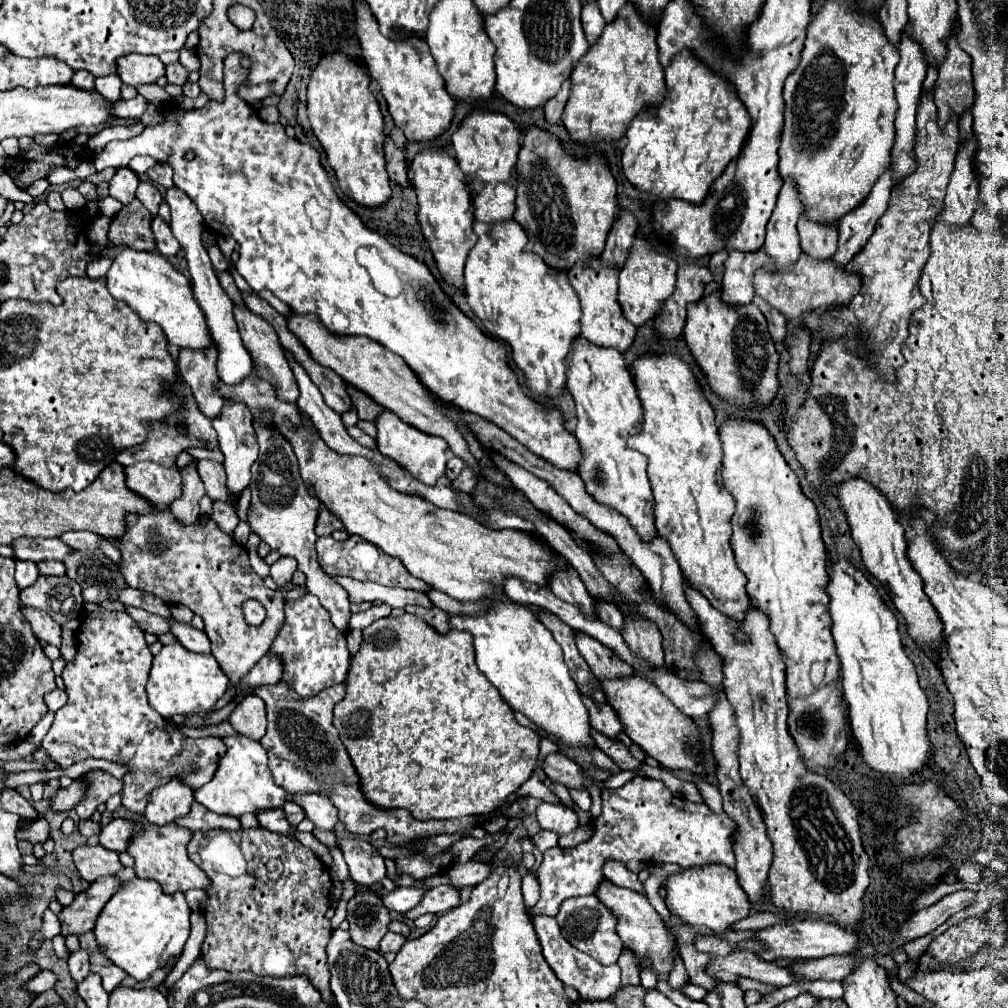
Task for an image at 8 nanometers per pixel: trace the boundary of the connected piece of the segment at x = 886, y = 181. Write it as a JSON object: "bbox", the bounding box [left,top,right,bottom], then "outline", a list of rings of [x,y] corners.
{"bbox":[832,170,892,268],"outline":[[[888,170],[880,176],[880,180],[872,188],[870,196],[856,210],[848,212],[840,220],[838,252],[832,258],[838,268],[844,268],[856,256],[856,252],[860,252],[864,248],[864,244],[872,236],[878,218],[888,210],[890,190],[892,190],[892,178],[890,178],[890,170]]]}

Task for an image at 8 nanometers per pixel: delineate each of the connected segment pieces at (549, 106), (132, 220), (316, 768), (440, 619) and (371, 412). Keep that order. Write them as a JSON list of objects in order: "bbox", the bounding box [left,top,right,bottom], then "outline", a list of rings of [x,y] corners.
[{"bbox":[544,80,572,124],"outline":[[[566,80],[562,84],[562,88],[560,88],[560,94],[556,94],[552,100],[546,102],[546,106],[544,106],[544,118],[546,118],[546,122],[550,122],[550,124],[558,124],[560,122],[564,104],[566,104],[568,94],[570,94],[570,86],[572,86],[570,80]]]},{"bbox":[108,200,156,252],"outline":[[[132,200],[130,204],[122,206],[122,210],[112,218],[108,238],[116,246],[154,252],[156,244],[150,230],[150,222],[152,222],[150,212],[138,200]]]},{"bbox":[254,682,476,846],"outline":[[[284,682],[274,686],[260,686],[254,690],[266,702],[268,712],[268,730],[266,736],[260,740],[262,746],[268,750],[270,770],[274,782],[290,794],[322,794],[334,802],[340,812],[340,820],[344,822],[350,834],[368,836],[378,828],[386,830],[386,840],[394,846],[404,846],[416,836],[432,836],[432,834],[452,834],[458,830],[470,830],[476,826],[474,816],[466,816],[460,820],[428,820],[420,822],[412,818],[408,810],[382,810],[366,802],[356,770],[346,754],[338,738],[338,730],[332,726],[332,710],[334,704],[344,696],[344,684],[330,686],[328,690],[302,700],[290,690]]]},{"bbox":[406,606,450,634],"outline":[[[406,606],[408,614],[416,614],[424,618],[426,624],[430,624],[438,634],[446,634],[450,630],[448,626],[448,614],[440,608],[422,608],[422,606]]]},{"bbox":[346,386,384,420],"outline":[[[348,386],[346,390],[348,390],[348,394],[350,394],[352,404],[354,404],[356,410],[358,410],[358,418],[360,418],[360,420],[374,420],[374,418],[384,410],[384,408],[380,408],[368,394],[356,390],[354,386]]]}]

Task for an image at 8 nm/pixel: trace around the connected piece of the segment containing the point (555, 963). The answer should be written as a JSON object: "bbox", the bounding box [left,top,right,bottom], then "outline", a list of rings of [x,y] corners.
{"bbox":[532,916,620,1000],"outline":[[[534,916],[532,922],[534,922],[534,930],[536,930],[536,936],[538,936],[538,942],[542,946],[544,960],[548,962],[548,966],[554,970],[554,974],[566,986],[576,988],[582,998],[592,998],[592,1000],[604,1000],[604,998],[610,998],[612,994],[616,994],[616,990],[620,986],[620,966],[618,964],[604,966],[604,964],[596,962],[594,958],[590,958],[588,954],[576,950],[570,942],[564,940],[556,920],[550,918],[550,916]]]}

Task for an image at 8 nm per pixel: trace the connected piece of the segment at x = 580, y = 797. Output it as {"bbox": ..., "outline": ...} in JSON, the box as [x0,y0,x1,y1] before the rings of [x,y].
{"bbox":[569,789,592,811],"outline":[[[569,789],[571,798],[575,804],[584,811],[589,811],[592,799],[589,792],[585,789]]]}

